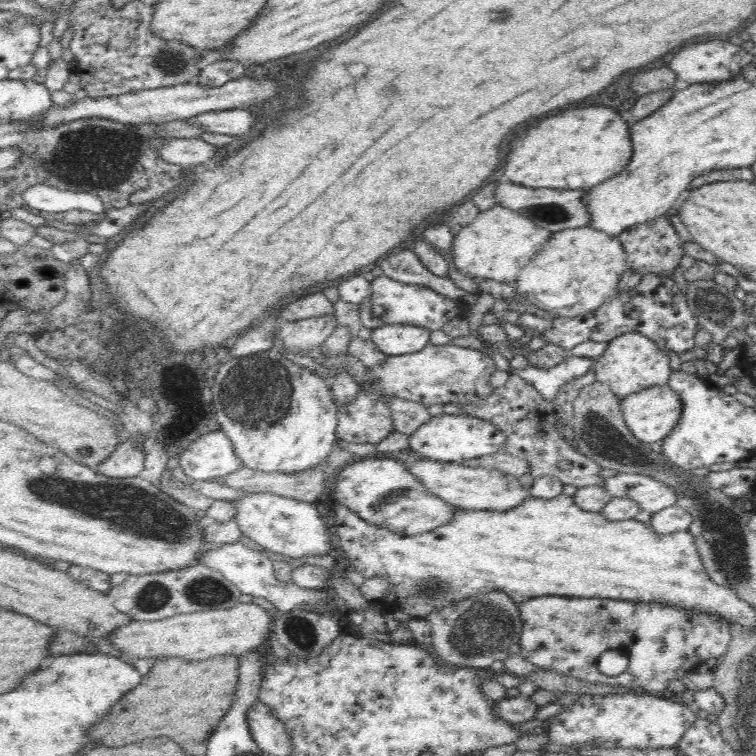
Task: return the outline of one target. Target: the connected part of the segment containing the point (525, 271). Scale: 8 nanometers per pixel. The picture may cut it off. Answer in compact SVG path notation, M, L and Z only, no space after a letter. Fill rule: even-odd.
M590 226L566 229L558 234L554 234L548 244L544 245L544 250L539 250L532 256L532 260L528 262L522 270L518 273L516 280L514 281L517 294L526 298L528 303L536 302L536 292L558 292L558 288L562 286L562 280L578 280L580 282L580 300L578 304L574 306L566 306L566 308L558 308L558 310L552 310L552 313L558 312L556 317L560 318L578 318L584 316L584 314L591 313L593 310L600 308L611 296L617 295L618 284L620 277L627 269L626 251L618 235L608 235L601 230L596 230Z

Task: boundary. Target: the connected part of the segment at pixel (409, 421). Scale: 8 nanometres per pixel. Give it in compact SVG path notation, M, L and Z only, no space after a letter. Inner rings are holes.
M385 396L385 402L391 410L394 430L410 436L418 427L431 419L427 406L412 400Z

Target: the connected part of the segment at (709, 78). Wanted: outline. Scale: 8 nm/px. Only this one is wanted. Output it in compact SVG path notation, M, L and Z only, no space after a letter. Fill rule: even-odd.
M708 40L708 42L700 42L700 44L692 44L686 46L684 50L680 50L672 62L670 68L678 74L680 80L688 82L688 84L716 84L716 82L728 82L730 78L734 78L736 74L740 74L742 68L746 68L750 62L754 60L751 54L748 54L744 48L740 48L738 44L730 44L724 40Z

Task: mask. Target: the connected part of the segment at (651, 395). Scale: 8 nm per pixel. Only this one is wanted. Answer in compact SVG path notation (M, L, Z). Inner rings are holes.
M666 384L664 386L650 386L644 388L640 392L630 394L626 398L620 399L620 406L622 408L622 415L628 429L640 441L648 444L652 442L660 442L672 432L682 416L682 399L680 395Z

